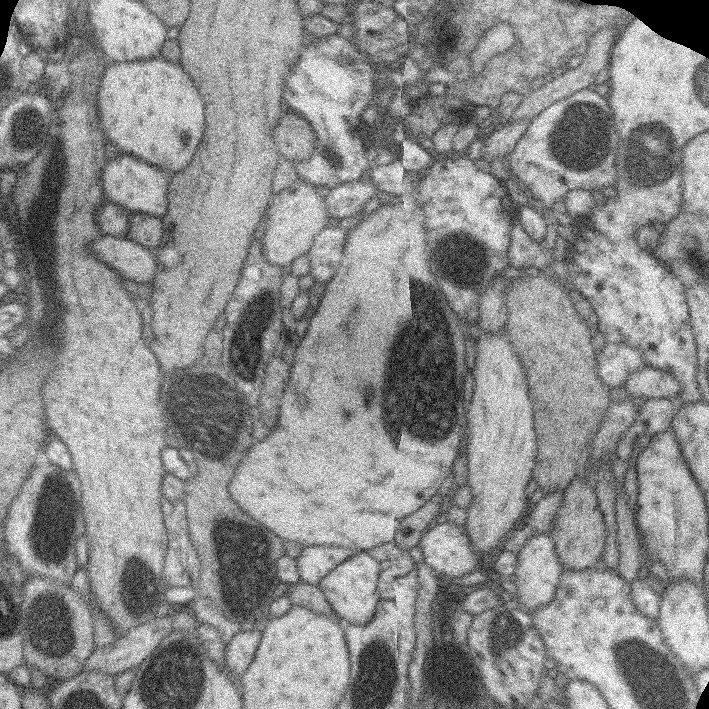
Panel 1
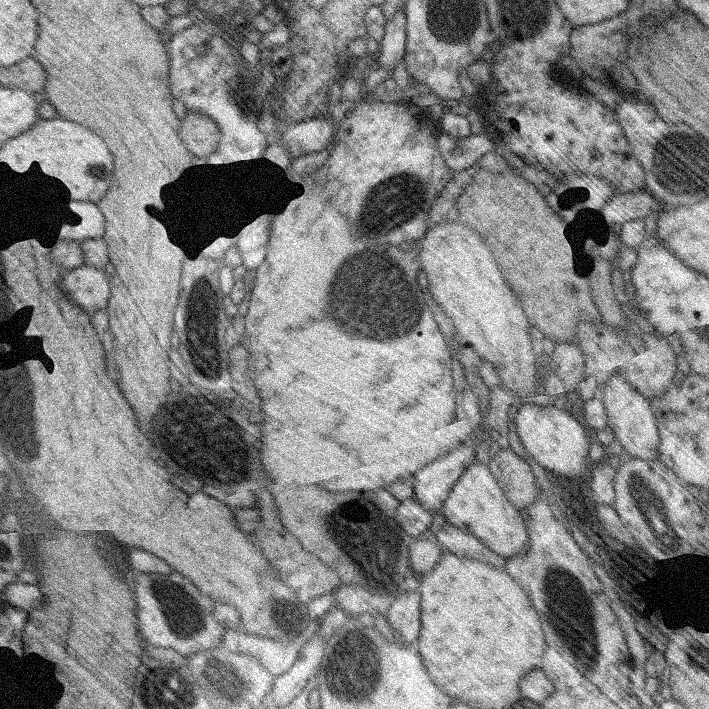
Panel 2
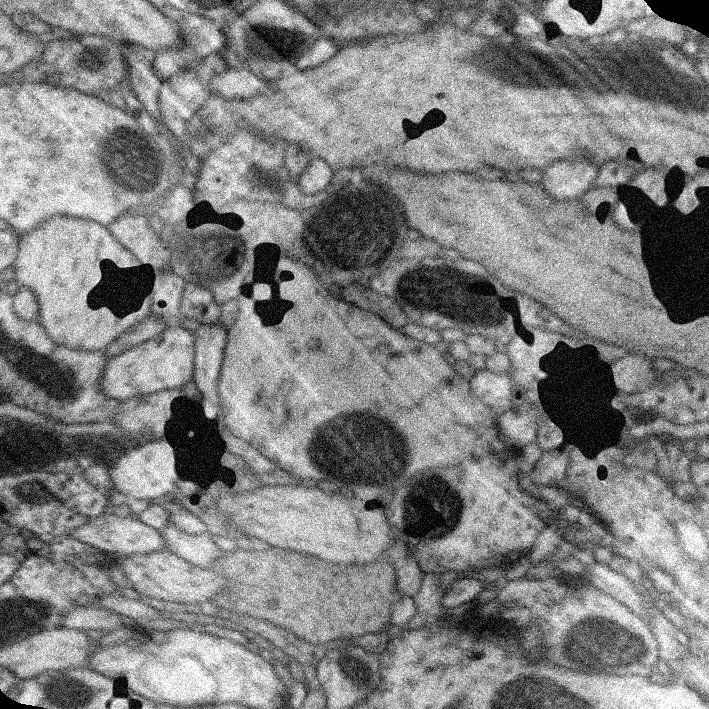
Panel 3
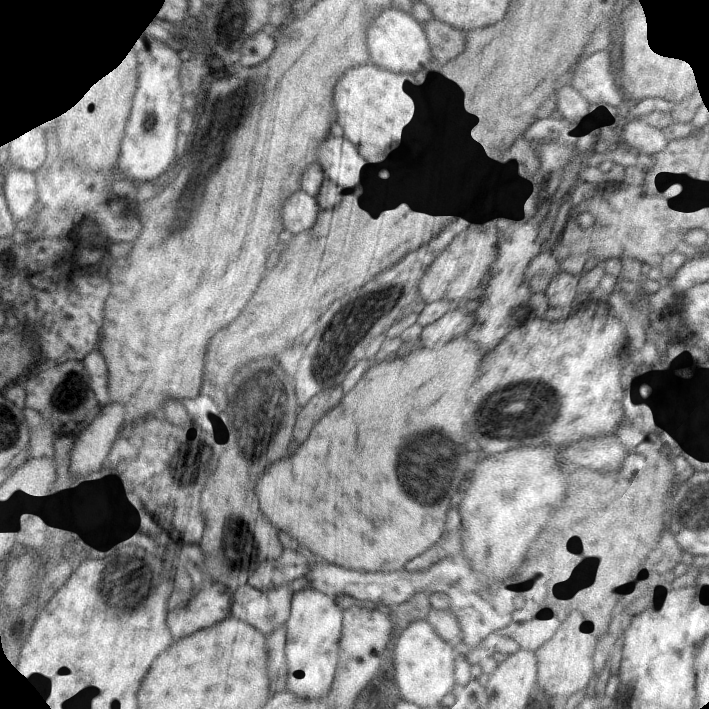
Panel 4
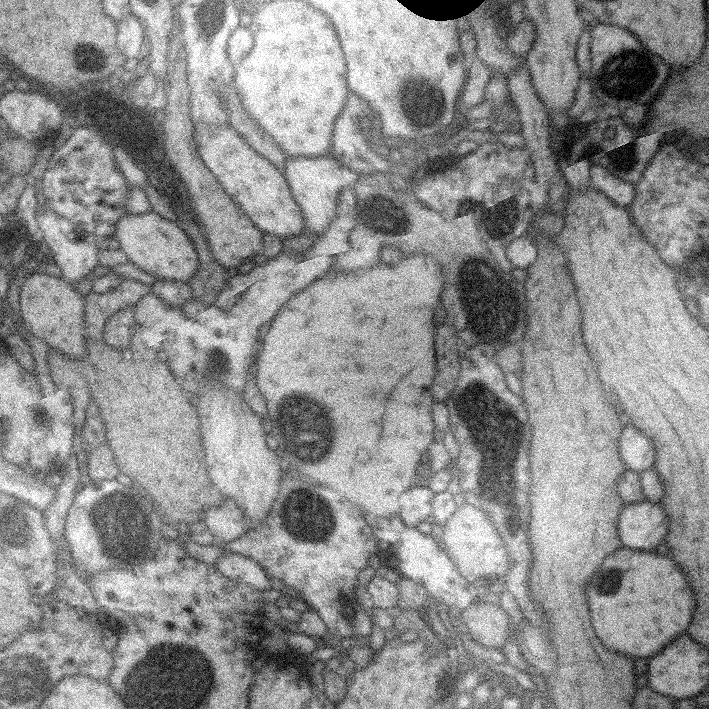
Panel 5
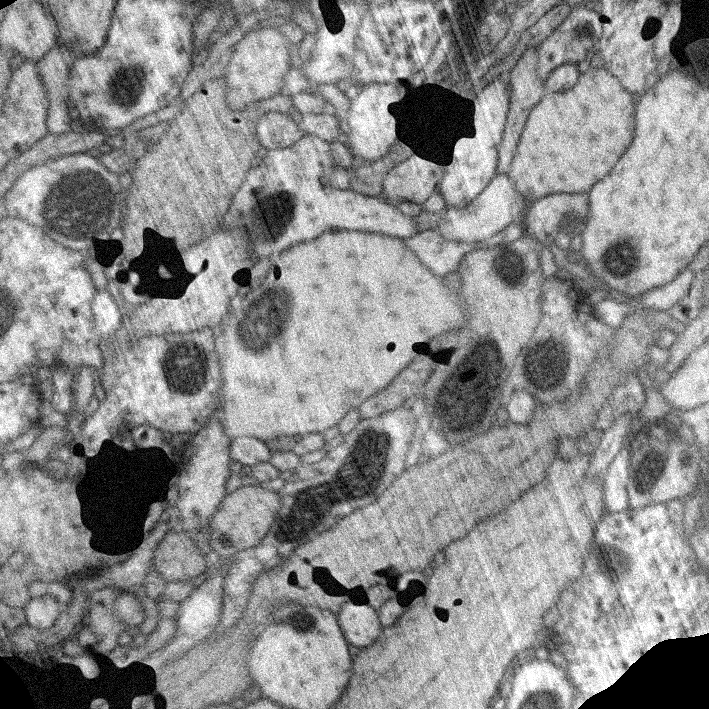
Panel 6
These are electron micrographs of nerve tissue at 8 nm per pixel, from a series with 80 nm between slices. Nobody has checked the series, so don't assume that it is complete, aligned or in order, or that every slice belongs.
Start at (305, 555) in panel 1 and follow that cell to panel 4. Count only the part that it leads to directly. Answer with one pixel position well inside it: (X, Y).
(481, 604)

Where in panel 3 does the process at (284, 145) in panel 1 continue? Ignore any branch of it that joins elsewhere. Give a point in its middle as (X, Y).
(631, 374)

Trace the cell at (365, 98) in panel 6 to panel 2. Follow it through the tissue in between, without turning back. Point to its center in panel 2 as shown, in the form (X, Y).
(558, 443)

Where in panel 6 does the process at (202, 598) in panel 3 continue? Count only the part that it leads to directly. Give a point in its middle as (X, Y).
(258, 62)

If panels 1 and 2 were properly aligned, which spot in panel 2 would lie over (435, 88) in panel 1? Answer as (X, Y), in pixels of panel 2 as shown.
(299, 50)

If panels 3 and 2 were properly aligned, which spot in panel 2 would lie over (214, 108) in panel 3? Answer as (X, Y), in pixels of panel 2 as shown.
(263, 619)

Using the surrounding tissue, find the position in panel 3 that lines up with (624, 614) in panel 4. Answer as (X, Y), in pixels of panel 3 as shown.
(235, 629)

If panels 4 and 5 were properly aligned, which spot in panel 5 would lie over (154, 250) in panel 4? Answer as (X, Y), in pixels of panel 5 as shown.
(674, 315)

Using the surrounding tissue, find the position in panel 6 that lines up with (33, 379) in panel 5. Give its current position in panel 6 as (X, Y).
(184, 84)

